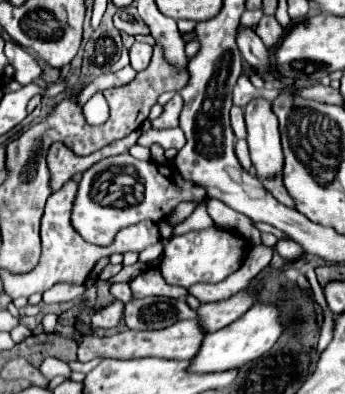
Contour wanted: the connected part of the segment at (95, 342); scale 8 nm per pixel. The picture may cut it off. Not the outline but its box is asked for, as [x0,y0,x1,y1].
[77,318,207,362]

